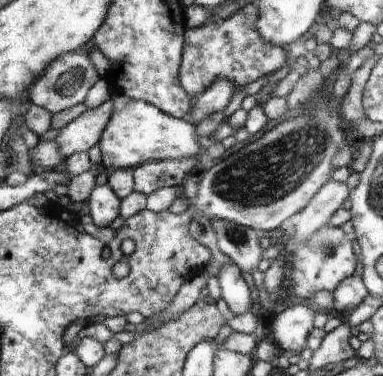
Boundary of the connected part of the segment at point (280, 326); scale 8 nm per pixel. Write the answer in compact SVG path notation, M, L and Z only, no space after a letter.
M292 305L282 313L269 318L269 331L274 334L274 342L282 351L301 352L306 348L308 336L315 328L313 326L314 313L305 305Z

